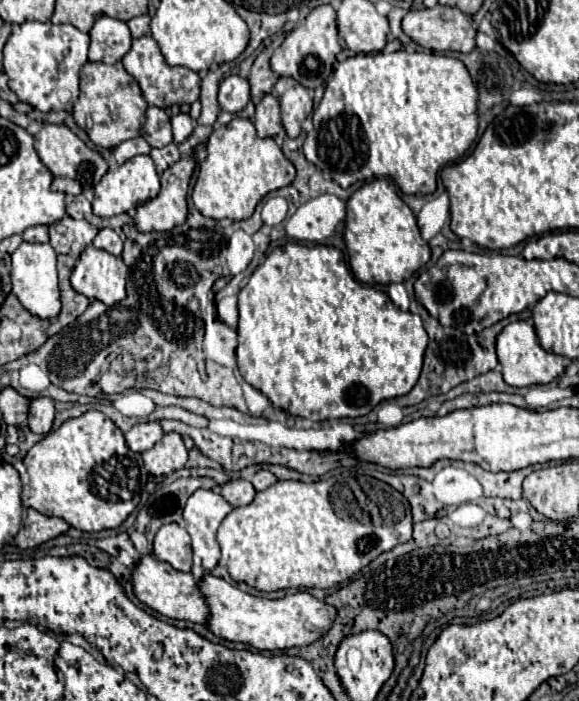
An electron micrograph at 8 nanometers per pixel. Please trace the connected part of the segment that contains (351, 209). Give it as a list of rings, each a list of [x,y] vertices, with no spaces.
[[[391,179],[365,183],[347,199],[343,239],[353,275],[369,285],[403,283],[431,257],[429,245],[417,229],[413,211],[397,195],[397,187]]]

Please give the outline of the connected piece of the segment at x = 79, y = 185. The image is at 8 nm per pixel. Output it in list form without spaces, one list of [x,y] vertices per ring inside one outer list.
[[[45,123],[41,127],[41,131],[35,135],[35,151],[37,151],[39,159],[43,161],[43,165],[53,175],[53,183],[51,183],[53,191],[63,191],[63,193],[79,195],[85,189],[95,187],[101,181],[101,177],[107,173],[105,159],[97,151],[89,149],[65,125],[49,125],[49,123]]]

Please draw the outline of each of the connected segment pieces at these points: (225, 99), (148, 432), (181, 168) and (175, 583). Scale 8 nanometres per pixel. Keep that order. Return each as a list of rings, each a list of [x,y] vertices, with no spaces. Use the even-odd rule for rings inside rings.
[[[231,75],[219,83],[217,101],[223,111],[227,109],[229,113],[239,113],[247,105],[249,99],[251,99],[251,93],[249,93],[247,79],[239,75]]]
[[[147,421],[147,423],[139,423],[133,429],[129,429],[125,433],[125,443],[131,451],[143,453],[147,449],[151,449],[157,441],[161,441],[163,437],[163,429],[161,423],[157,421]]]
[[[183,155],[173,167],[161,175],[161,191],[155,199],[137,207],[133,217],[137,231],[169,231],[187,219],[187,189],[195,161],[191,155]]]
[[[153,555],[143,557],[133,569],[133,589],[139,601],[143,601],[145,605],[149,605],[151,609],[159,611],[165,617],[185,619],[185,621],[205,625],[209,621],[209,605],[207,605],[207,599],[201,595],[199,585],[201,585],[201,579],[195,577],[193,573],[175,571],[169,563],[163,563]]]

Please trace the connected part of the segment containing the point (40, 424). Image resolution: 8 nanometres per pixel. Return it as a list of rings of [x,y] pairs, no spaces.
[[[37,397],[31,401],[31,405],[29,405],[29,429],[33,433],[47,435],[51,431],[53,417],[55,417],[55,407],[53,407],[51,399]]]

